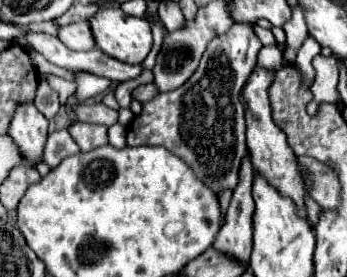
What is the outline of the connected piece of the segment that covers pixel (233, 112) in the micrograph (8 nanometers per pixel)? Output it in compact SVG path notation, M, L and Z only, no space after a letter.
M233 24L227 34L211 40L199 68L181 88L157 94L153 100L143 104L141 118L135 116L127 128L127 146L165 146L171 154L179 156L213 194L221 196L223 190L233 190L239 184L241 160L249 154L245 146L245 118L239 94L257 64L261 46L263 44L249 24Z

